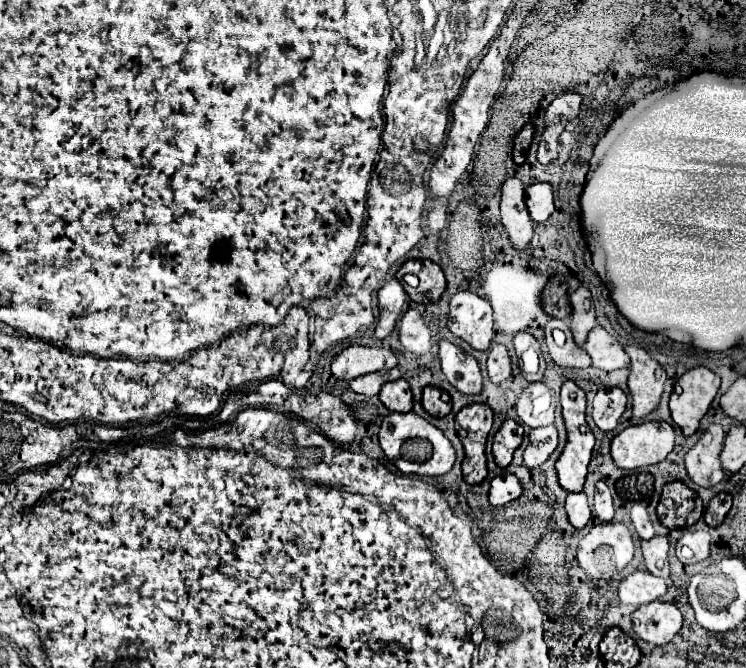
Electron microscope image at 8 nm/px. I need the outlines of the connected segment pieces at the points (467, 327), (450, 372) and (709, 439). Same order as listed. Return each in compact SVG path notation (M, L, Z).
M457 292L451 298L447 328L473 350L489 350L493 342L493 310L487 300L473 292Z
M441 340L439 358L441 358L443 374L455 388L459 388L459 392L467 396L475 396L483 392L481 370L473 356L467 356L459 346Z
M711 424L699 442L687 452L685 468L689 478L703 488L711 488L725 478L725 470L721 466L719 454L725 442L725 430L719 424Z

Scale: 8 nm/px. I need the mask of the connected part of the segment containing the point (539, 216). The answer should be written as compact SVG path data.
M531 184L525 188L525 204L533 222L545 222L553 214L551 184Z

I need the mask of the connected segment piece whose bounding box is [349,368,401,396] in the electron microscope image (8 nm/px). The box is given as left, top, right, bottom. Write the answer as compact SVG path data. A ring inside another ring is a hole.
M399 368L379 370L379 372L373 372L373 374L363 374L363 376L353 378L349 382L349 388L353 392L357 392L357 394L363 394L363 396L377 396L383 384L393 382L393 380L399 380L399 378L401 378Z

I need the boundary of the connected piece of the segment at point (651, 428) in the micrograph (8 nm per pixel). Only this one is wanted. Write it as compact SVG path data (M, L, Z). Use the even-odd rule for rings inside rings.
M643 422L619 432L611 442L611 458L619 468L659 464L673 450L675 432L667 422Z

